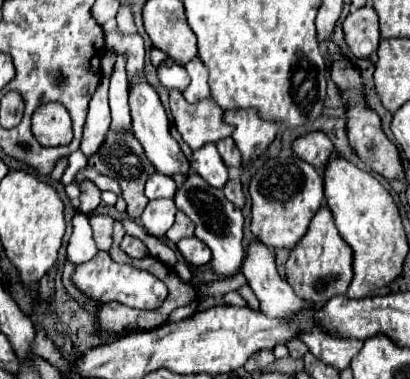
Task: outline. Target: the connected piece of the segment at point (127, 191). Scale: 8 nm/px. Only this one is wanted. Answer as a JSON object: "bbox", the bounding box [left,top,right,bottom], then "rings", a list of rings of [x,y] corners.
{"bbox":[89,130,155,218],"rings":[[[109,130],[109,132],[107,132],[107,138],[105,138],[103,144],[101,144],[101,148],[91,156],[91,164],[89,164],[89,166],[93,166],[93,168],[99,170],[101,174],[117,180],[119,186],[121,186],[121,198],[127,202],[127,212],[129,212],[129,216],[133,216],[133,218],[141,216],[143,208],[145,208],[147,202],[149,202],[149,200],[145,198],[145,194],[143,194],[143,188],[145,188],[147,178],[155,172],[155,168],[153,168],[153,164],[147,160],[147,156],[145,156],[145,152],[143,152],[143,146],[139,144],[139,140],[137,140],[131,132],[113,132],[113,130]]]}

